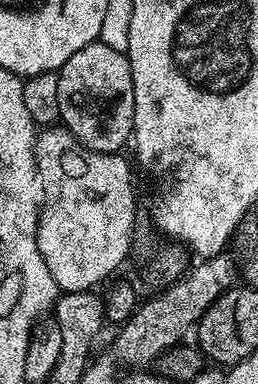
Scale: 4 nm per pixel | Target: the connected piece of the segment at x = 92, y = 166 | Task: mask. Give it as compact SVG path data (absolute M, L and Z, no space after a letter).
M48 126L37 135L36 138L36 169L40 175L40 191L42 193L42 203L40 205L40 221L36 226L36 237L38 238L38 250L54 278L57 289L61 293L65 292L91 292L103 282L107 276L112 276L120 268L120 263L128 256L128 251L132 248L132 231L136 228L136 188L132 185L133 165L124 157L124 154L114 152L95 152L90 150L75 134L68 131L63 126Z

